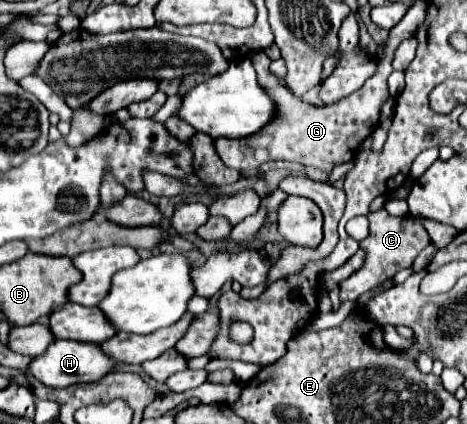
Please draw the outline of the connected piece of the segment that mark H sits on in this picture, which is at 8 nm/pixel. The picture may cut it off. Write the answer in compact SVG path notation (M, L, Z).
M55 340L45 354L35 356L29 362L27 372L35 376L41 384L49 388L67 388L73 384L83 384L83 382L97 382L105 374L113 370L115 362L111 362L109 356L103 354L99 344L85 344L85 342L71 342L71 340Z

